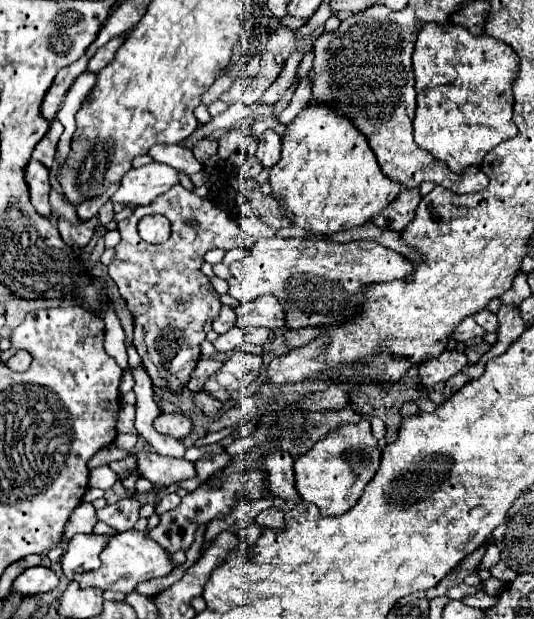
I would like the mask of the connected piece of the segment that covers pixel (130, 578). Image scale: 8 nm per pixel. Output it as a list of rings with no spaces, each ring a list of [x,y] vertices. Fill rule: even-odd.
[[[130,529],[130,531],[118,533],[116,537],[110,539],[108,547],[102,553],[102,567],[98,571],[78,573],[74,577],[74,581],[78,581],[80,587],[98,587],[98,589],[104,589],[104,591],[106,589],[124,591],[128,595],[128,593],[132,593],[136,589],[138,583],[148,581],[152,577],[164,577],[172,569],[174,569],[172,557],[168,553],[164,553],[164,547],[156,545],[156,541],[152,541],[146,531]]]

